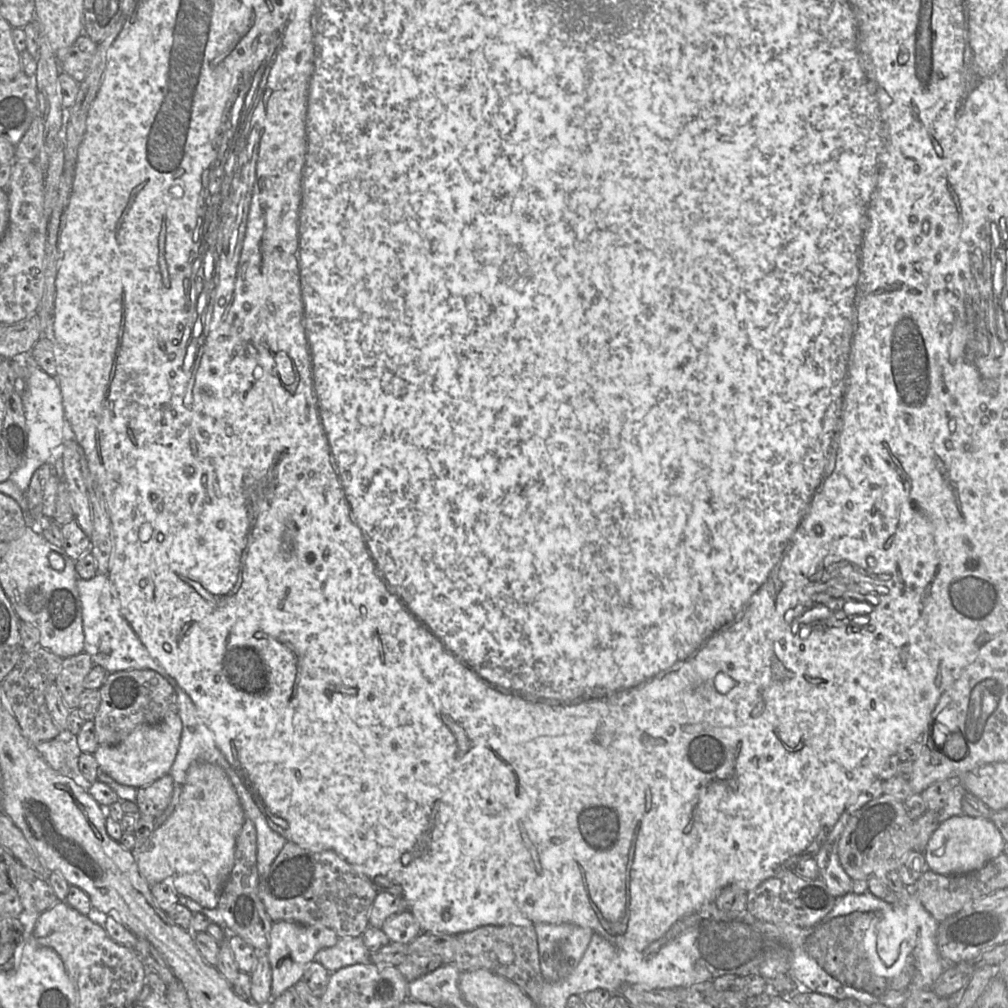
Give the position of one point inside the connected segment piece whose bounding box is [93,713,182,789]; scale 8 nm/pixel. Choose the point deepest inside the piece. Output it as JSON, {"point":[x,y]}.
{"point":[147,754]}

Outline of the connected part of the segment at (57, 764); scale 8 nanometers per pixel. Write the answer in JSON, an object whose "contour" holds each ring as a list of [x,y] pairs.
{"contour":[[[60,731],[57,738],[36,745],[38,752],[52,769],[70,778],[79,776],[78,757],[81,751],[75,738],[68,732]]]}

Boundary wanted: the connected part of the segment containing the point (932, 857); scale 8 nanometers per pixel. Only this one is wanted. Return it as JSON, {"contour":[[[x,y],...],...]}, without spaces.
{"contour":[[[954,816],[940,823],[932,834],[924,856],[929,870],[940,875],[963,875],[977,871],[1003,853],[1005,841],[990,819]]]}

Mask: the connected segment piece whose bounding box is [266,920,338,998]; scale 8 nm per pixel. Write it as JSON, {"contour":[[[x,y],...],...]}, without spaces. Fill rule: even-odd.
{"contour":[[[286,920],[273,922],[270,944],[266,952],[272,971],[271,998],[293,989],[294,985],[302,979],[306,967],[314,961],[316,953],[334,946],[337,941],[337,934],[323,925],[303,925]]]}

